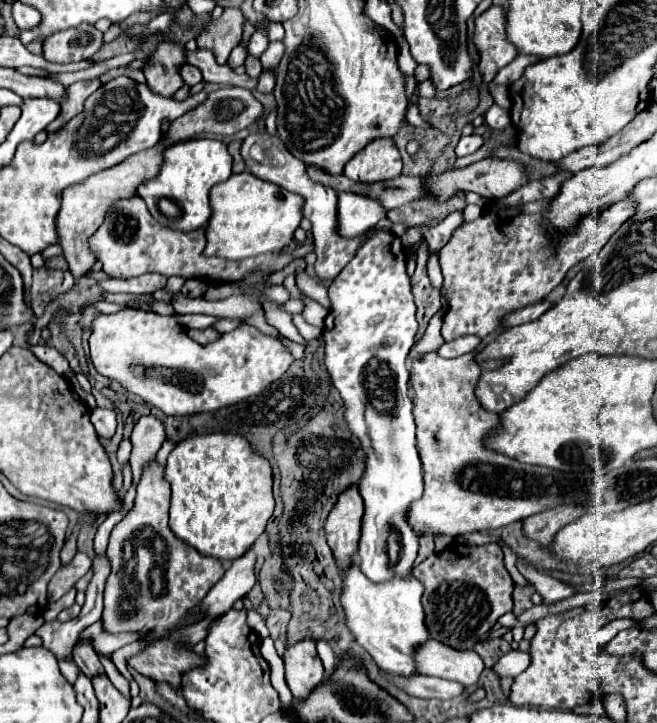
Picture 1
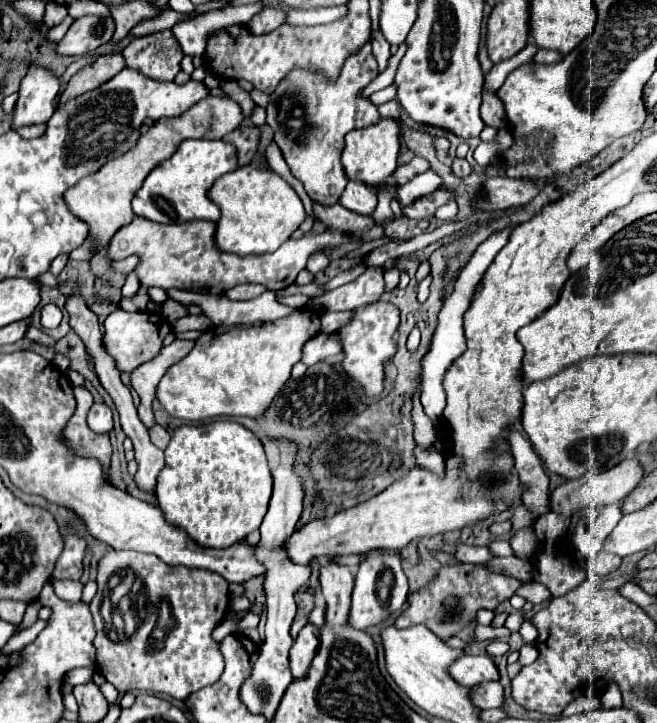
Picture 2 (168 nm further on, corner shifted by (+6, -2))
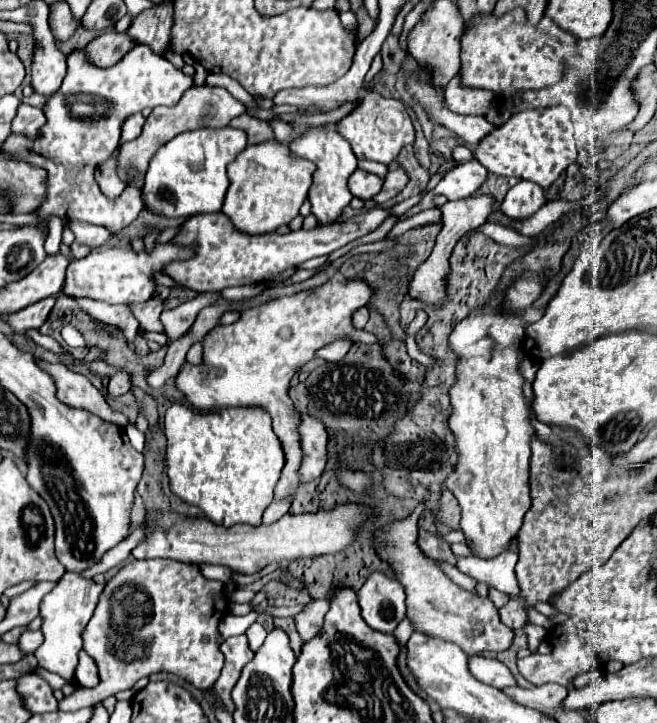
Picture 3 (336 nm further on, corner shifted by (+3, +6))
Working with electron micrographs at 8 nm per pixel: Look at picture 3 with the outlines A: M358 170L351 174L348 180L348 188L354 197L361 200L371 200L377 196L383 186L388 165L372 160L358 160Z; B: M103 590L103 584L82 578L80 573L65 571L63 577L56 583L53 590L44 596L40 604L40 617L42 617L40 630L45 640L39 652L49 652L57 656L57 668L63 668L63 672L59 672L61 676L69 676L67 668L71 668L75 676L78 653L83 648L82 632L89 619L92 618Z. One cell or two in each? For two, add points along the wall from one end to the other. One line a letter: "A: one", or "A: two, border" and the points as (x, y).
A: two, border (358, 169), (361, 168), (371, 173), (376, 173), (383, 179)
B: one

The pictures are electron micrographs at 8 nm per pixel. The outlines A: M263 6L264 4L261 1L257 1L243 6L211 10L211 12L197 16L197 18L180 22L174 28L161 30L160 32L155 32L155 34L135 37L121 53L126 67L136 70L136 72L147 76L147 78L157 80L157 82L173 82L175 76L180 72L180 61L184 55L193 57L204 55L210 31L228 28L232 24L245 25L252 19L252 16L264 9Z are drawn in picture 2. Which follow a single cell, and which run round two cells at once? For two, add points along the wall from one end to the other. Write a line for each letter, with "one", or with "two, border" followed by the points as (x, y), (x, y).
A: two, border (171, 29), (178, 42), (184, 54)

